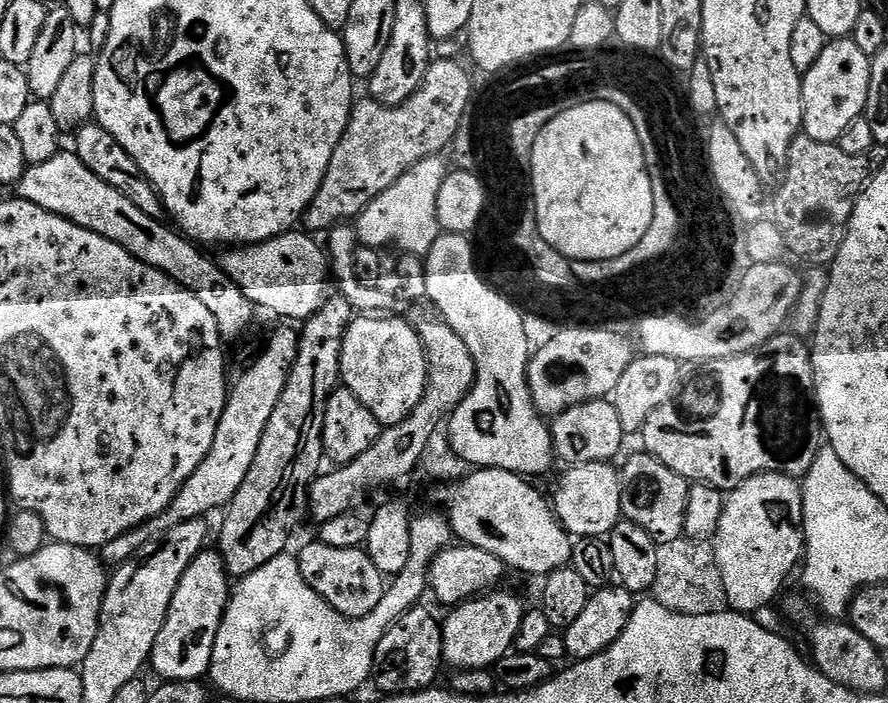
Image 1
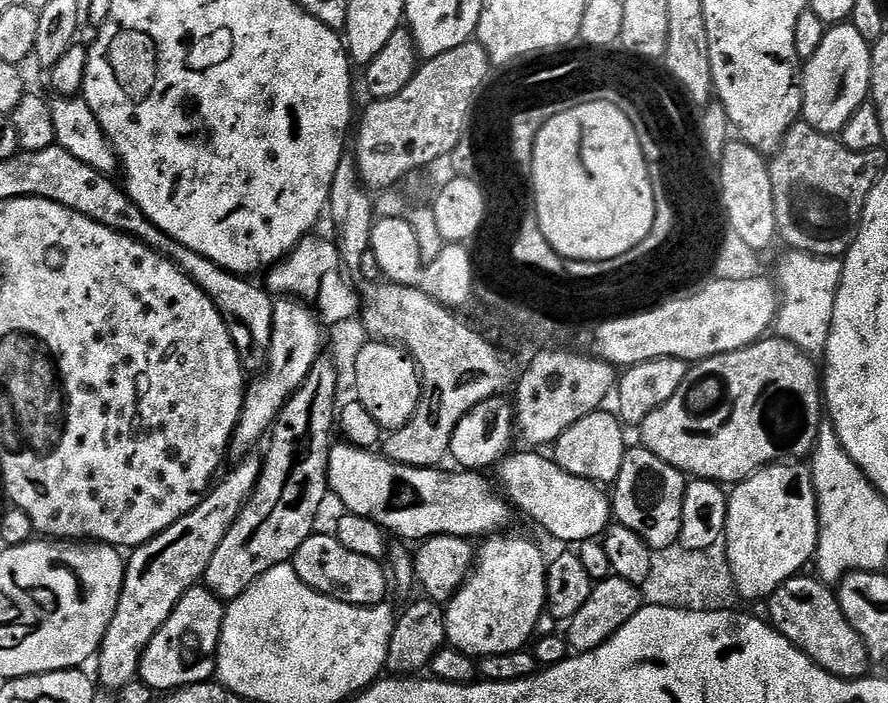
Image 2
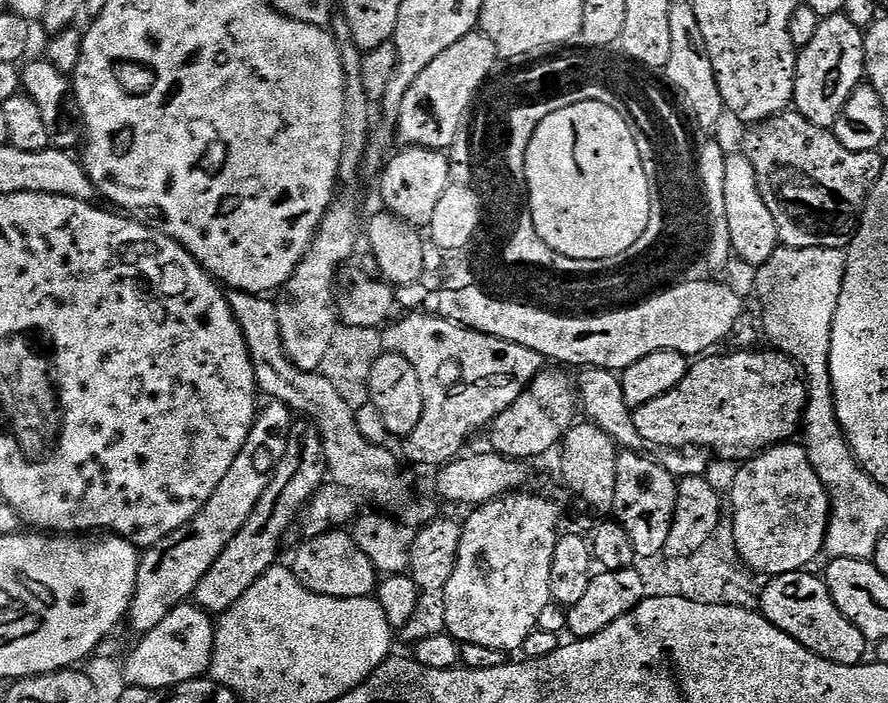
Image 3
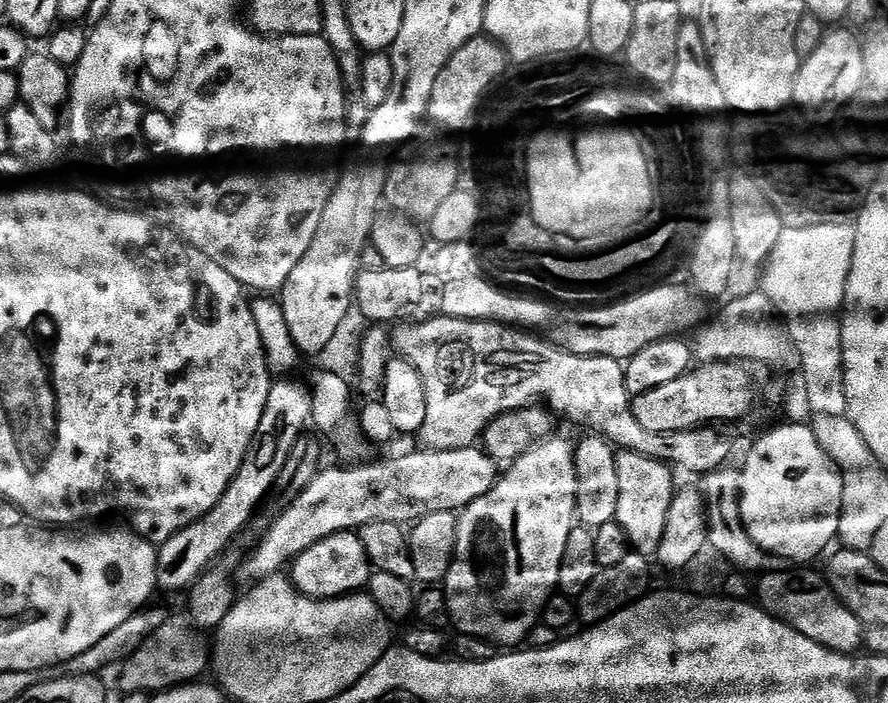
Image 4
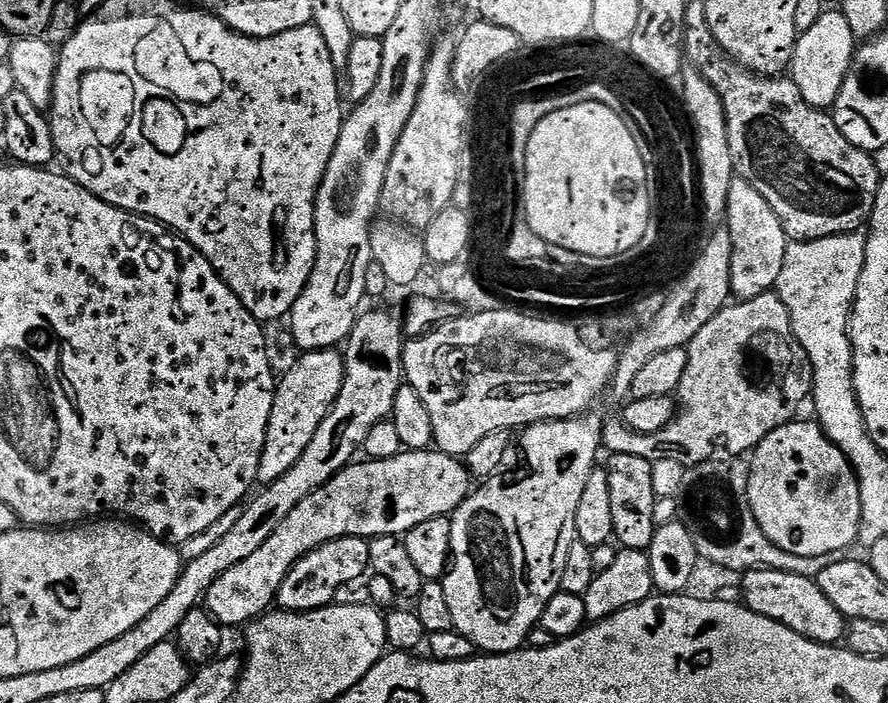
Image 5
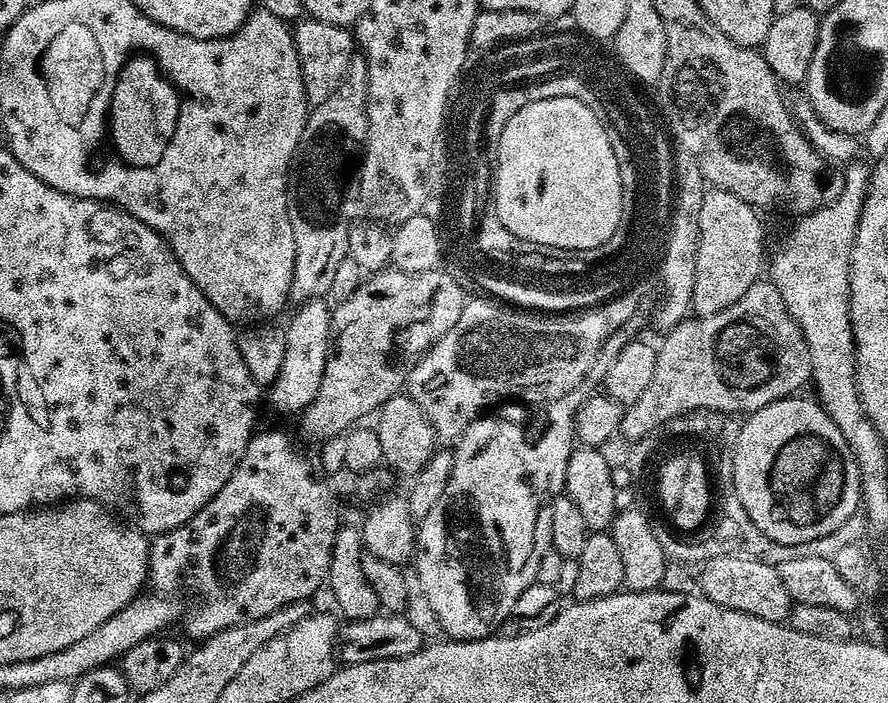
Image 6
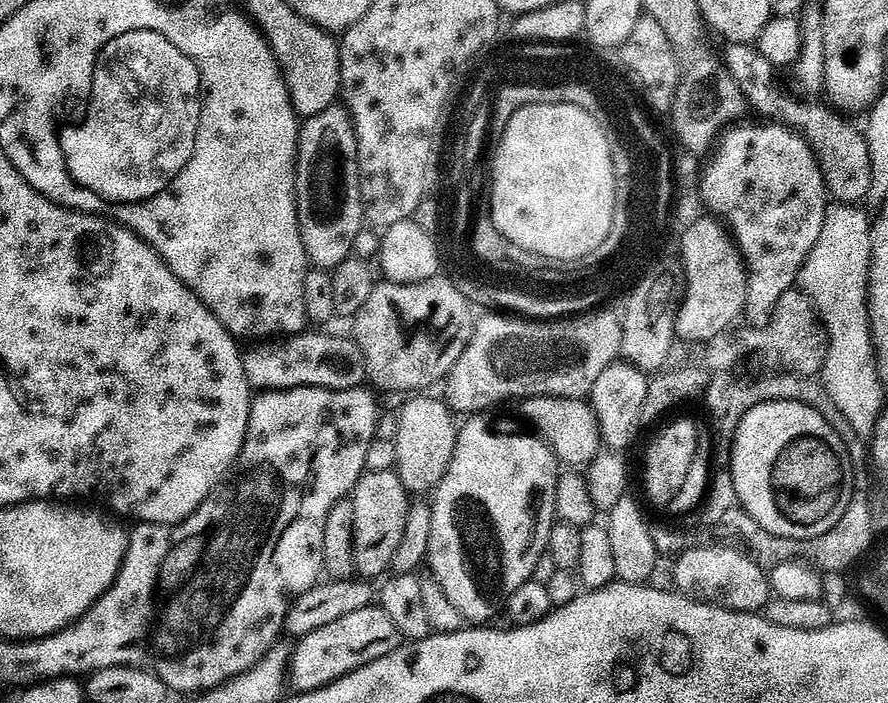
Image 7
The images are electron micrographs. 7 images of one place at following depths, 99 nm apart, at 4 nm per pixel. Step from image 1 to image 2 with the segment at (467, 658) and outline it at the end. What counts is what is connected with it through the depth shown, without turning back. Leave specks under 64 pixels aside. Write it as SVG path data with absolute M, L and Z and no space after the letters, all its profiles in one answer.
M496 534L483 541L484 549L479 549L478 563L474 574L464 581L459 592L448 601L444 613L444 635L447 643L473 658L494 655L506 655L519 652L536 631L538 618L546 611L547 574L546 557L532 540L523 540L520 536Z

